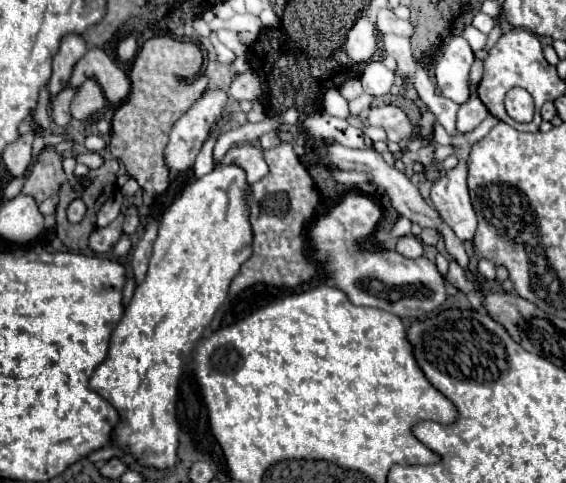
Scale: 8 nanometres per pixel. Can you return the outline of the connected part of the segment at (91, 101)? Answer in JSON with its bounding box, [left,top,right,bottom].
[71,80,105,120]

